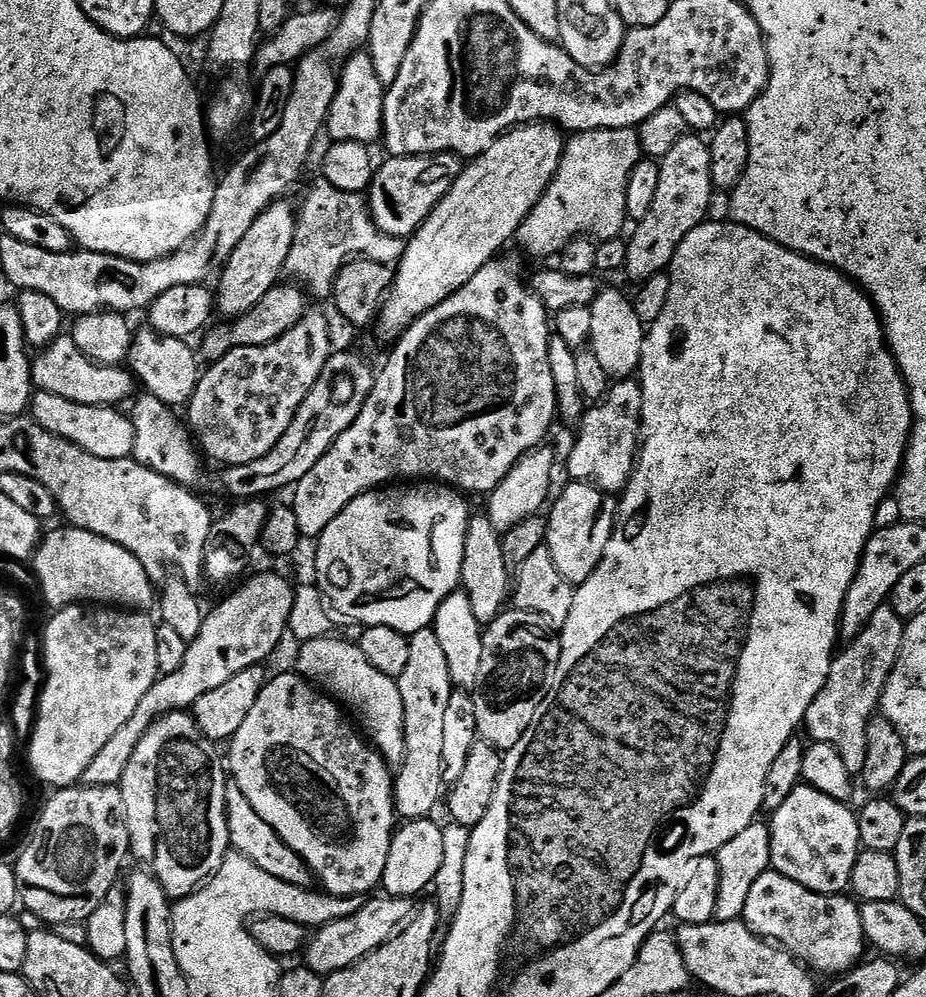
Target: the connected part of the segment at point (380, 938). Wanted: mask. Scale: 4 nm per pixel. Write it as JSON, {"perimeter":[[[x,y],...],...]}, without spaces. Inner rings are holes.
{"perimeter":[[[380,894],[377,900],[372,899],[365,899],[361,903],[365,904],[357,912],[352,912],[349,916],[340,916],[337,920],[330,921],[329,924],[321,923],[311,933],[302,953],[302,959],[310,970],[314,970],[314,974],[327,978],[338,970],[346,970],[350,966],[354,966],[354,962],[366,958],[366,954],[378,950],[378,946],[393,940],[397,932],[414,915],[413,901],[407,896]]]}

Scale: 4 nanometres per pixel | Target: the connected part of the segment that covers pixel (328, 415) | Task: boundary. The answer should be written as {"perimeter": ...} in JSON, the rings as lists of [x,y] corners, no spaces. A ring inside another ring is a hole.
{"perimeter":[[[333,351],[332,357],[322,366],[322,374],[318,374],[318,382],[306,394],[302,406],[294,414],[294,422],[286,429],[286,434],[278,438],[278,446],[270,450],[270,454],[262,454],[254,462],[246,462],[242,466],[228,466],[223,469],[224,488],[237,501],[268,498],[271,492],[280,492],[283,488],[291,489],[334,446],[334,442],[350,426],[354,426],[354,418],[362,414],[362,406],[366,398],[370,398],[370,390],[376,381],[376,372],[356,352]]]}

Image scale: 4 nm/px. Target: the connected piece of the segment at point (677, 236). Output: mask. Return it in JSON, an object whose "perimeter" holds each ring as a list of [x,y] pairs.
{"perimeter":[[[680,134],[669,143],[667,152],[659,161],[658,191],[653,205],[650,206],[650,214],[646,214],[646,218],[639,220],[632,236],[627,237],[628,253],[623,271],[628,272],[629,278],[636,280],[635,282],[643,282],[667,273],[672,266],[672,259],[678,250],[678,246],[682,246],[682,238],[686,238],[686,234],[690,234],[690,230],[694,230],[709,219],[708,211],[712,208],[714,187],[712,185],[712,162],[708,145],[709,141],[703,135]]]}

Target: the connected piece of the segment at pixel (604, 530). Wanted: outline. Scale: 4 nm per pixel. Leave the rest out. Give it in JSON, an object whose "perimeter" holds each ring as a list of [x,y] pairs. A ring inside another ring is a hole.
{"perimeter":[[[579,482],[565,483],[564,493],[551,505],[552,513],[547,513],[548,536],[546,547],[558,566],[562,578],[566,578],[573,586],[579,586],[594,574],[604,557],[606,546],[610,542],[612,532],[616,528],[618,500],[615,495],[598,490],[589,484]]]}

